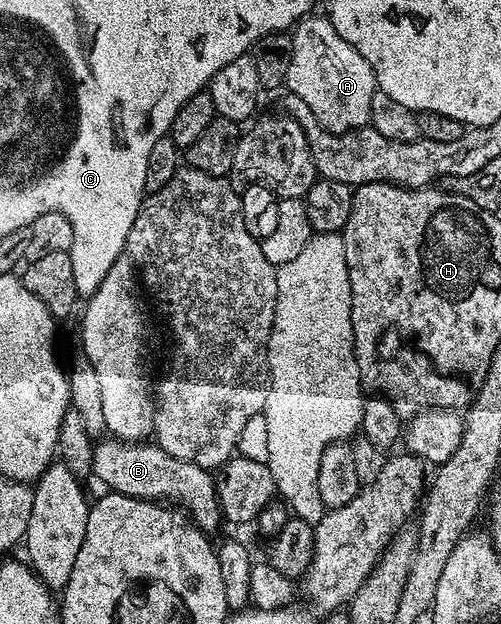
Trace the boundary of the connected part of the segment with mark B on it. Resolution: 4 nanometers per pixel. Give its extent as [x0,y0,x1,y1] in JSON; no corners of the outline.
[92,435,223,535]

